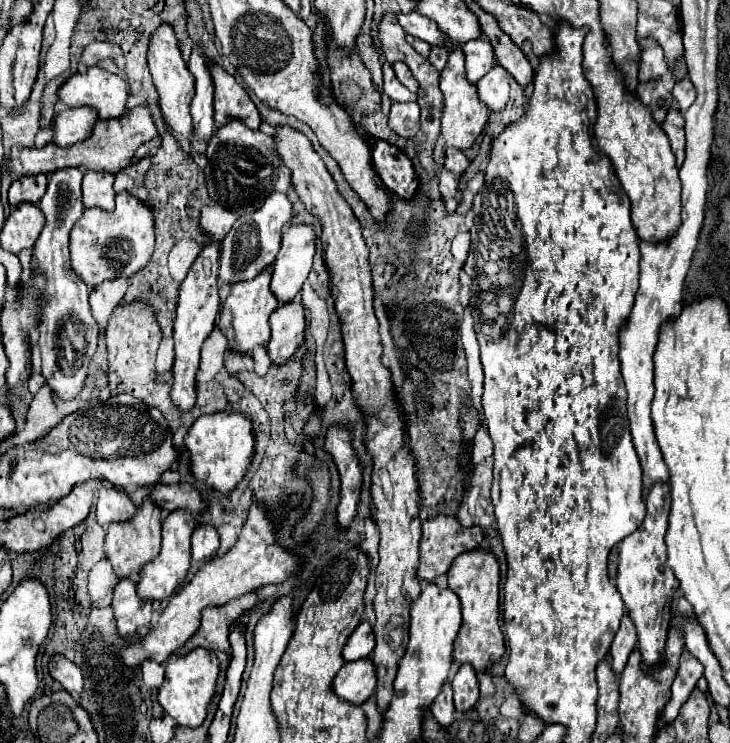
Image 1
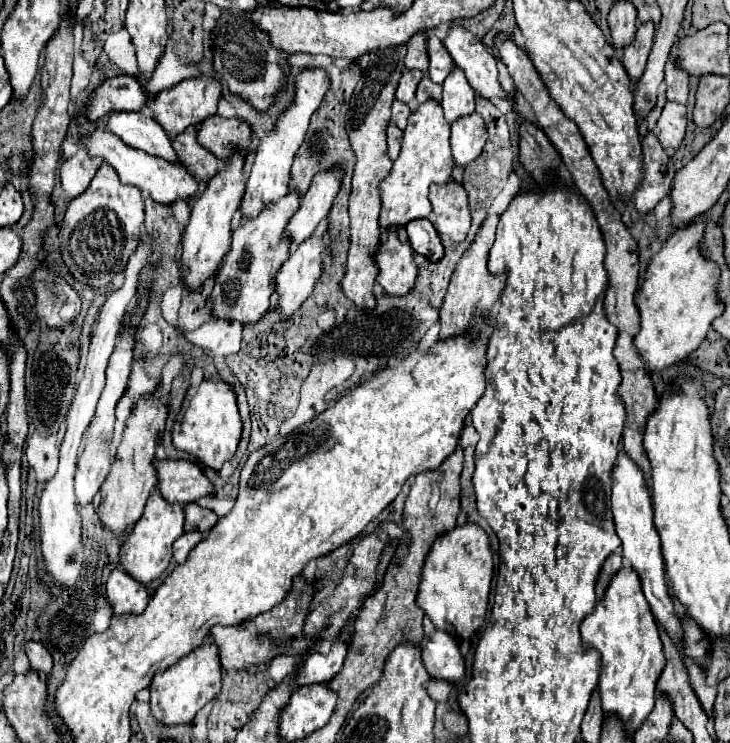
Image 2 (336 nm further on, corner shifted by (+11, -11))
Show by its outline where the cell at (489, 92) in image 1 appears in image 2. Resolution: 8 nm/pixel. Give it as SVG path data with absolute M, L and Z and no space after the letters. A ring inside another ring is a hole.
M472 113L452 123L450 149L456 165L466 167L468 163L472 163L480 155L484 143L486 143L486 129L478 113Z

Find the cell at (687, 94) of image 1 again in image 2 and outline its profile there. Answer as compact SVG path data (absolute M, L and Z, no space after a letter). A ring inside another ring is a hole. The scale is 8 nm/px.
M666 103L656 123L656 135L662 147L670 153L676 153L682 145L684 133L686 133L686 105Z

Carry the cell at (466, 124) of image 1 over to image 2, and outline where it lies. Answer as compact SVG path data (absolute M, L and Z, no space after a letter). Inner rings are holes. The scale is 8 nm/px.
M426 101L408 119L402 139L400 157L394 161L390 175L378 185L382 211L378 217L380 229L404 227L412 219L424 219L432 211L428 201L428 187L432 183L448 183L454 161L450 155L450 123L442 115L436 101Z

